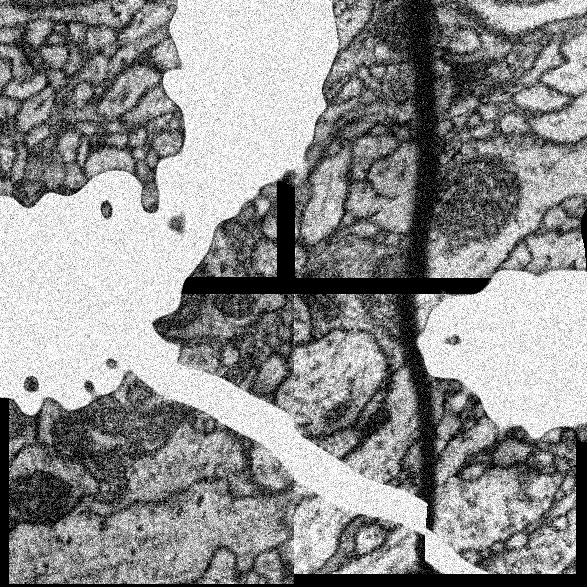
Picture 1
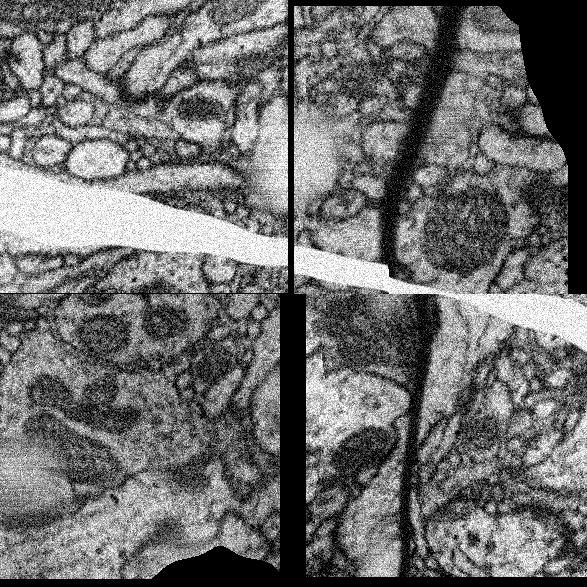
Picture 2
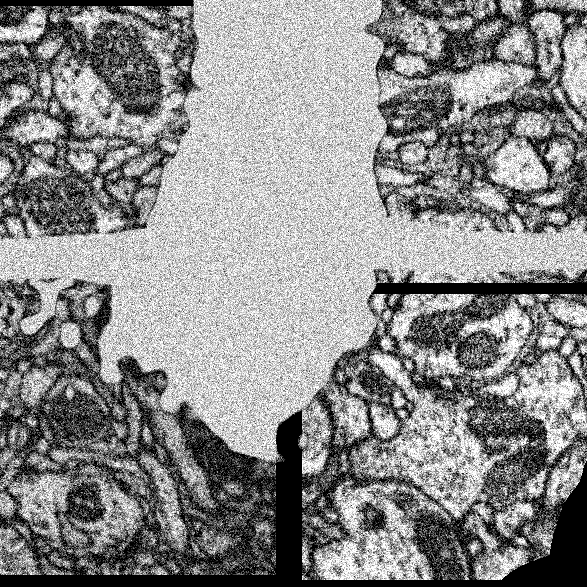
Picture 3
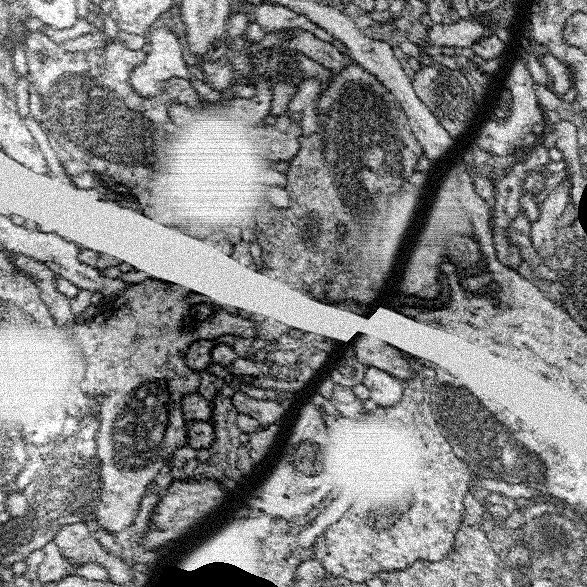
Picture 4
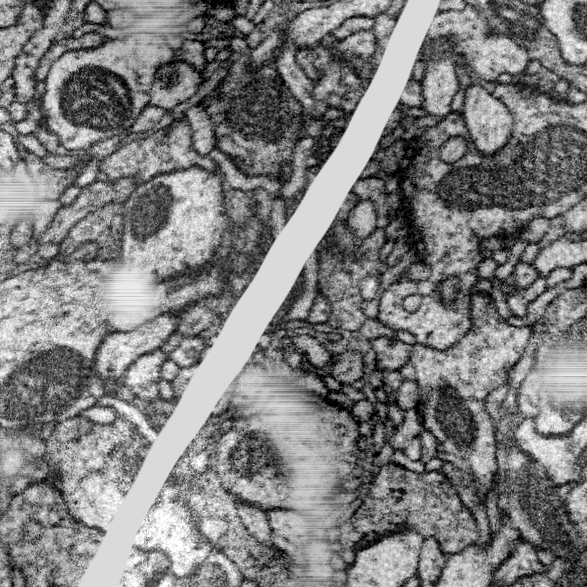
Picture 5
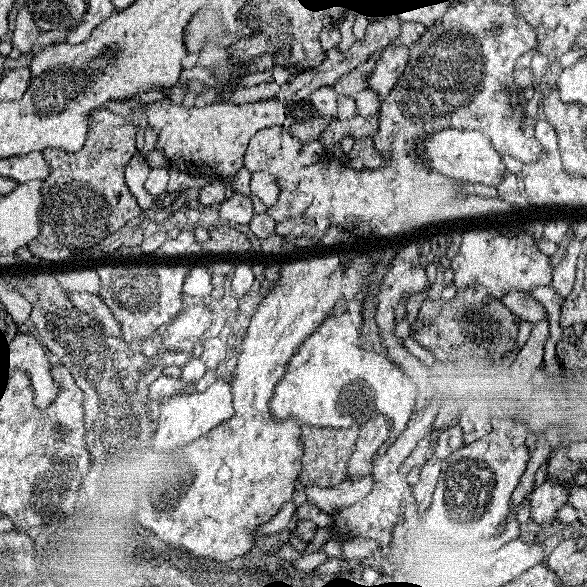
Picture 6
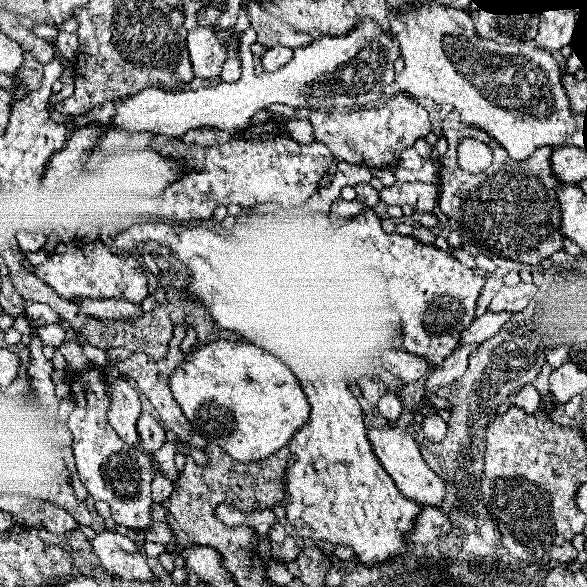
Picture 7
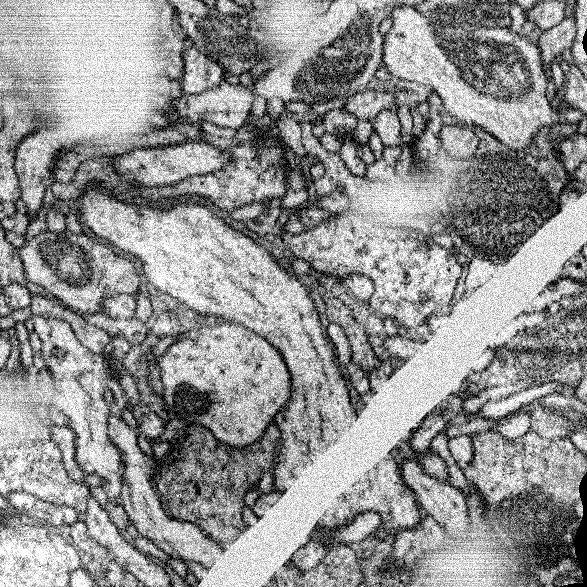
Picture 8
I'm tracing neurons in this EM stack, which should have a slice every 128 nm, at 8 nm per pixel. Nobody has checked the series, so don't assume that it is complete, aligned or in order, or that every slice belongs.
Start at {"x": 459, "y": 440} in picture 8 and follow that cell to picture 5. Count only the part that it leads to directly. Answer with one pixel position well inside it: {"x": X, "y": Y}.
{"x": 141, "y": 380}

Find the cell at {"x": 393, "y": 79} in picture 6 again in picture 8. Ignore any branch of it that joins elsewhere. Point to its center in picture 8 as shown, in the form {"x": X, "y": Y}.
{"x": 202, "y": 73}

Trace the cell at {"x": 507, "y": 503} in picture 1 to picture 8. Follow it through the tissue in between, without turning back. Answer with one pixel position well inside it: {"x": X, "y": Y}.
{"x": 80, "y": 379}

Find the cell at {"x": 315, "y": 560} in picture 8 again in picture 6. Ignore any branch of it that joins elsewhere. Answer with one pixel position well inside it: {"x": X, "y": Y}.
{"x": 306, "y": 530}

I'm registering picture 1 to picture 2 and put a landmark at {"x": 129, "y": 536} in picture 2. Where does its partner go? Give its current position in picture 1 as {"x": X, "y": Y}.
{"x": 131, "y": 563}

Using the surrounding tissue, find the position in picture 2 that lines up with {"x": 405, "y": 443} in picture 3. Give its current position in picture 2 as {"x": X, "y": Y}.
{"x": 184, "y": 430}

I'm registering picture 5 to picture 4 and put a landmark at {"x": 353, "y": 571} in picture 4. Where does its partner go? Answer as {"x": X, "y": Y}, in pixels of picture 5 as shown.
{"x": 185, "y": 562}

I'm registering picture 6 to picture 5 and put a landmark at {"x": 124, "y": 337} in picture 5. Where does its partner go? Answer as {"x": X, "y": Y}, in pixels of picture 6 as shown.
{"x": 222, "y": 409}

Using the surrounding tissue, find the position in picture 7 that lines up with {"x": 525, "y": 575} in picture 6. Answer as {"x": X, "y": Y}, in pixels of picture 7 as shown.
{"x": 65, "y": 563}

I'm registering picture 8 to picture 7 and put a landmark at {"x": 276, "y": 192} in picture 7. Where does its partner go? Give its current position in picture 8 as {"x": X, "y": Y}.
{"x": 272, "y": 188}

